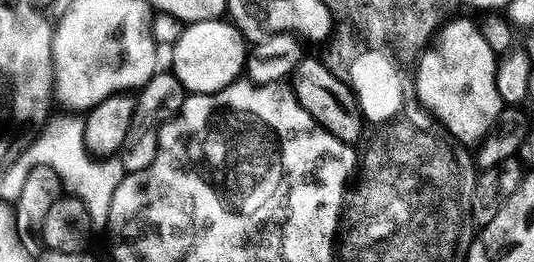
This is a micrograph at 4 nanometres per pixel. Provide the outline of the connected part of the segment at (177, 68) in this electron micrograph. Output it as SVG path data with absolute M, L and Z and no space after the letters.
M226 19L206 20L188 24L183 29L181 38L170 49L170 71L183 83L188 93L216 92L240 79L247 63L249 45L234 24Z

